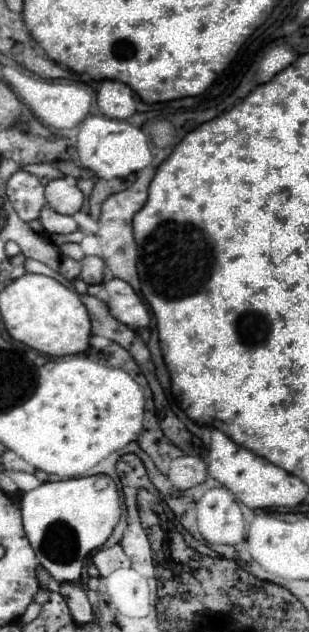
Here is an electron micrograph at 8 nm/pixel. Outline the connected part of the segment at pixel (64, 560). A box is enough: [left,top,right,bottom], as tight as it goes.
[21,476,121,582]

